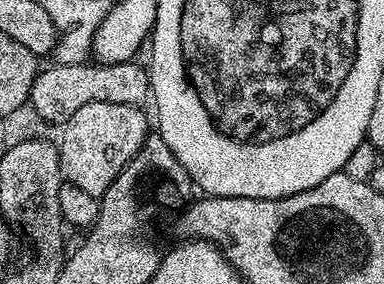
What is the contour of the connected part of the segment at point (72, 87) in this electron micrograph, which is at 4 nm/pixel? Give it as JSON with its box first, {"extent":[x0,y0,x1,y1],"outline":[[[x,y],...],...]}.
{"extent":[28,60,150,123],"outline":[[[136,60],[115,63],[114,65],[102,65],[100,63],[86,63],[84,65],[58,65],[50,64],[50,69],[42,68],[37,74],[35,83],[29,92],[28,104],[45,121],[57,121],[64,123],[68,117],[75,115],[79,107],[87,103],[123,103],[124,105],[144,106],[150,100],[149,71],[144,64],[137,65]]]}

